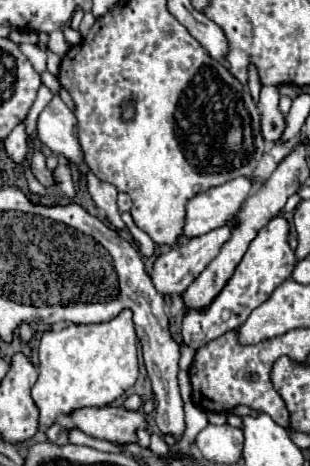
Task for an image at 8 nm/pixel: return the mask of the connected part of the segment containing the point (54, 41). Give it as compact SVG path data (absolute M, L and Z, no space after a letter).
M56 30L56 32L52 32L52 34L50 34L50 40L48 40L48 48L50 48L54 54L58 54L60 58L62 58L62 56L68 52L70 44L66 42L66 38L64 38L62 30Z

